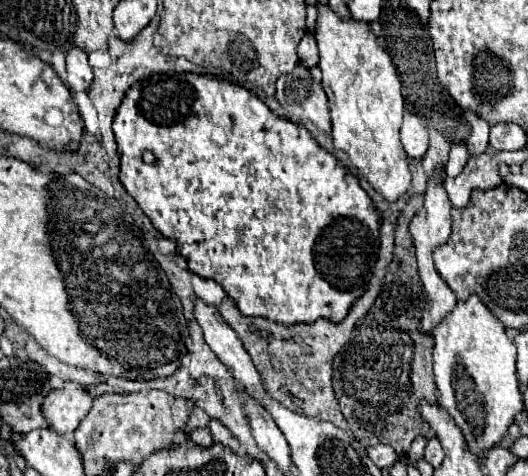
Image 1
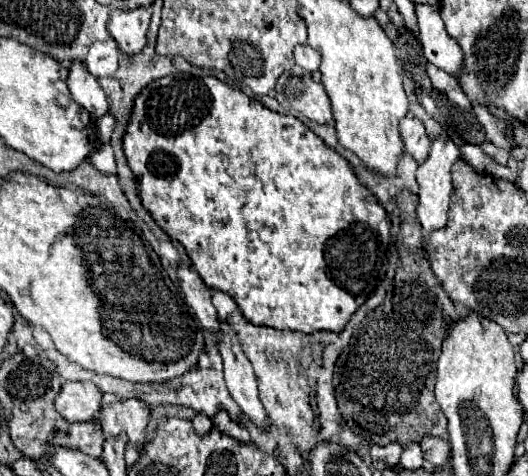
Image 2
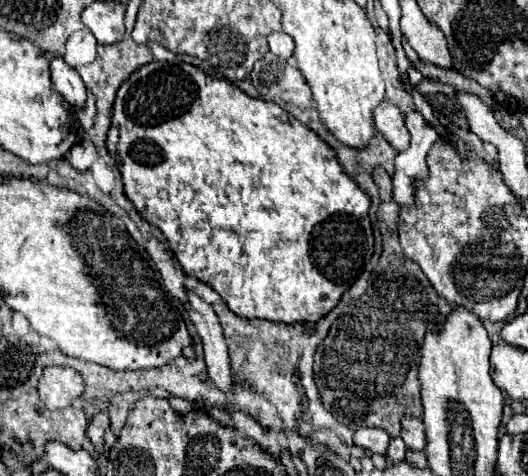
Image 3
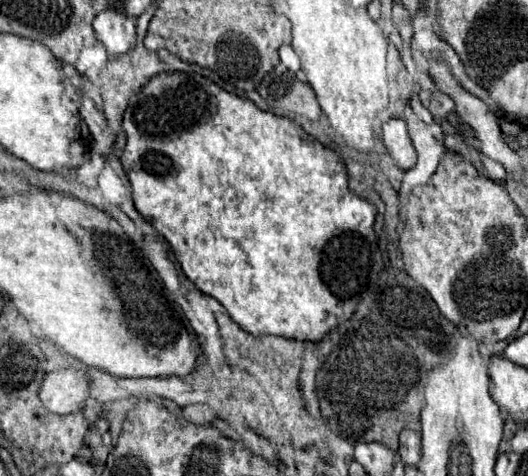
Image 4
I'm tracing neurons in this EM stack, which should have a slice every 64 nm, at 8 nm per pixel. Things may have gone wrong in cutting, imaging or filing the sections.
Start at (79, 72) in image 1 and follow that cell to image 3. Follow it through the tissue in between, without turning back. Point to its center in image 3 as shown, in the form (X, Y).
(65, 79)

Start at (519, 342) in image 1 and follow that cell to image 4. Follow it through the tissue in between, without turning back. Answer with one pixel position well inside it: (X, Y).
(527, 351)

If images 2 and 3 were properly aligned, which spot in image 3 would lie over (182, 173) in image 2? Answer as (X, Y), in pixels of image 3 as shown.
(160, 160)

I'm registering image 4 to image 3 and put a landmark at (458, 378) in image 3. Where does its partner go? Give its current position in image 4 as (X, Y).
(457, 396)

